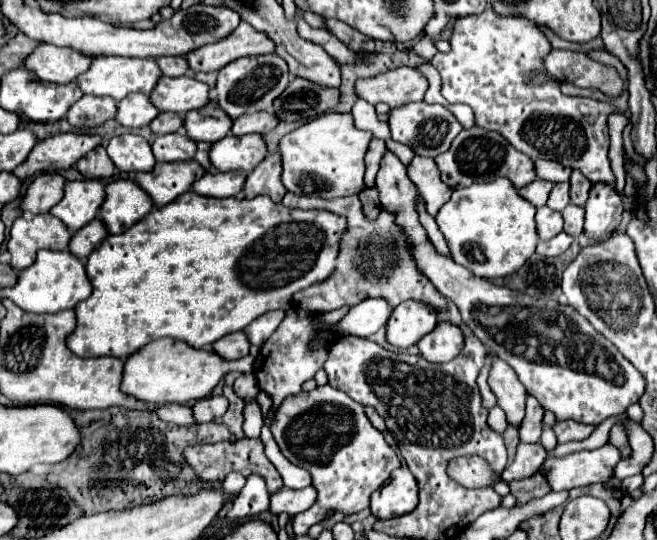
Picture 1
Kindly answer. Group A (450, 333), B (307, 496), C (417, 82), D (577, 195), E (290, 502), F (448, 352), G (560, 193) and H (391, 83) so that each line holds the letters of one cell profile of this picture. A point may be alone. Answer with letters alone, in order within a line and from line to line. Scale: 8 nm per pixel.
A F
B E
C H
D
G

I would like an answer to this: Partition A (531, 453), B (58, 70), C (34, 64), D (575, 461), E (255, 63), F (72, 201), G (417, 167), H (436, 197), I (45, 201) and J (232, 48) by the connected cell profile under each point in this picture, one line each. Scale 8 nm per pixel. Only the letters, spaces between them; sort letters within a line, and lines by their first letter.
A
B C
D
E
F
G H
I
J

